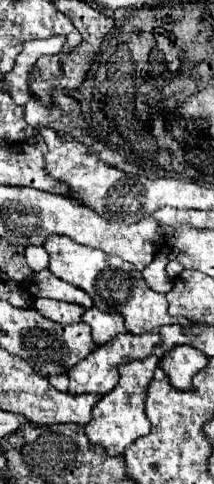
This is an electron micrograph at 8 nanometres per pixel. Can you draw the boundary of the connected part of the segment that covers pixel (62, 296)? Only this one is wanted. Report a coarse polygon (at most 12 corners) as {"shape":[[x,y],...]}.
{"shape":[[41,270],[25,282],[31,296],[55,298],[83,308],[93,300],[87,292]]}

